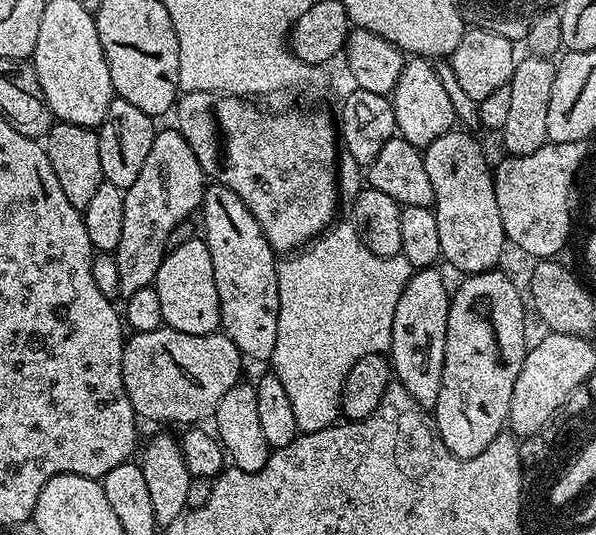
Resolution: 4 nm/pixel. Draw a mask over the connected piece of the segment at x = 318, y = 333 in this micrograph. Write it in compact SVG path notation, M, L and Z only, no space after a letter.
M337 221L328 227L319 238L315 238L313 242L309 242L307 246L289 253L285 260L277 261L276 275L278 276L278 340L274 344L274 352L270 359L270 370L278 376L278 380L282 380L282 388L286 388L286 396L290 399L290 408L294 411L294 420L298 420L298 428L300 433L309 434L310 432L318 432L327 426L337 425L340 413L340 397L342 396L342 384L346 384L346 376L350 372L350 368L354 368L354 364L358 364L358 360L362 360L362 356L370 356L371 354L384 354L392 345L392 325L394 324L394 308L398 308L398 300L402 296L402 292L407 288L408 282L412 279L414 267L410 264L410 260L406 260L406 256L402 253L396 254L392 258L383 258L382 256L374 256L374 252L370 252L370 248L366 248L366 244L362 244L362 236L358 236L355 225L351 221Z

